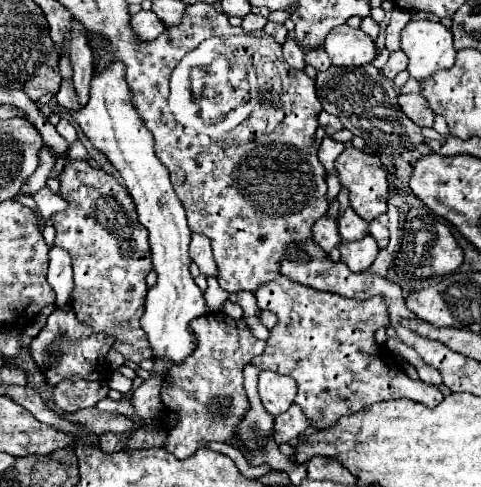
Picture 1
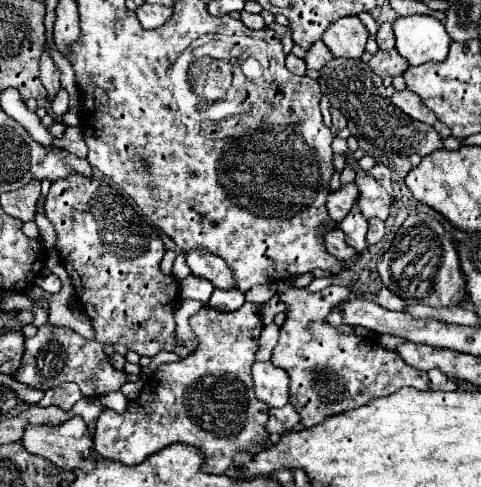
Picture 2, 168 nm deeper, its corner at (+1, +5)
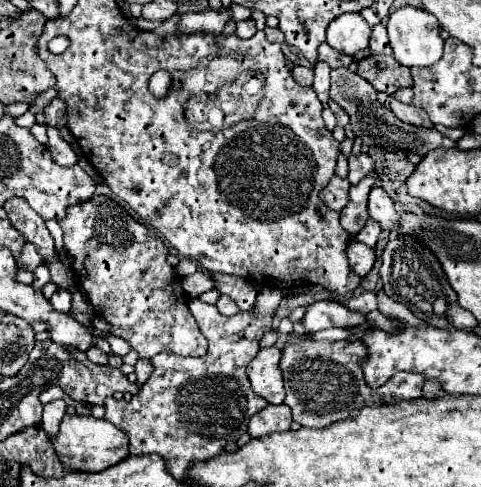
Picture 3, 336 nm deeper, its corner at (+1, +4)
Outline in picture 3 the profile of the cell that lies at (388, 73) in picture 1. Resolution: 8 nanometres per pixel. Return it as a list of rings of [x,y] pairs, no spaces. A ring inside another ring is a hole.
[[[369,55],[357,63],[357,75],[369,81],[375,91],[393,95],[401,87],[411,87],[411,71],[397,63],[391,55]]]

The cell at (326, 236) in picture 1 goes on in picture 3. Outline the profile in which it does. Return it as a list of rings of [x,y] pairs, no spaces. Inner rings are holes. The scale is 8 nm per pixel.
[[[355,239],[347,247],[347,257],[351,269],[361,277],[365,277],[375,263],[375,251],[371,247],[365,247],[363,243],[357,243]]]

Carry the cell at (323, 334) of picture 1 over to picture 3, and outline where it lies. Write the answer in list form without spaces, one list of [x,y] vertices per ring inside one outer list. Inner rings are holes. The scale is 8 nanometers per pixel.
[[[293,341],[283,349],[281,371],[285,381],[285,405],[293,413],[293,421],[301,427],[321,429],[335,421],[347,419],[351,409],[359,407],[379,407],[397,401],[417,401],[421,399],[423,375],[417,373],[397,373],[389,383],[373,391],[359,367],[359,359],[365,357],[365,345],[361,341]]]

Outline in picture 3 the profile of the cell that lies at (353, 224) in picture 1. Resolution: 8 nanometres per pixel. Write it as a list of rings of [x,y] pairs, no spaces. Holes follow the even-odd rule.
[[[333,175],[333,179],[327,183],[325,191],[321,191],[321,201],[333,209],[333,211],[341,211],[345,207],[345,203],[349,201],[349,179],[343,179],[343,177],[337,177]]]

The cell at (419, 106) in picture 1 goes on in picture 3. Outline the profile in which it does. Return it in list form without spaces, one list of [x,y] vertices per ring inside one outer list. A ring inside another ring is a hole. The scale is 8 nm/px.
[[[391,99],[391,111],[403,123],[409,123],[409,125],[415,125],[415,127],[431,127],[429,117],[425,115],[425,111],[417,109],[415,105],[405,105],[397,99]]]

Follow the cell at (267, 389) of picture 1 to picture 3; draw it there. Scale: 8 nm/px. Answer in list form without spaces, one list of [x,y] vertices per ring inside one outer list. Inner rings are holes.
[[[273,345],[259,349],[255,359],[247,365],[247,377],[251,381],[253,391],[273,405],[281,405],[285,399],[279,359],[281,359],[281,349]]]

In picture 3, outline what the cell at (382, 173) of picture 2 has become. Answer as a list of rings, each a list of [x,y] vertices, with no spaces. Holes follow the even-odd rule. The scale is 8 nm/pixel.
[[[367,153],[349,157],[349,175],[347,175],[347,179],[351,183],[359,183],[369,171],[375,171],[375,165],[373,165],[373,159]]]

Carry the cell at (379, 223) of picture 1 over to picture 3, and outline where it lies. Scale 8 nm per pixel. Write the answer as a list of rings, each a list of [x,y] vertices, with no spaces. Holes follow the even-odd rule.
[[[368,219],[365,223],[363,229],[356,235],[356,240],[365,243],[367,247],[375,247],[375,243],[377,243],[377,237],[379,237],[379,233],[381,233],[381,227],[379,227],[379,223],[375,221],[375,219]]]

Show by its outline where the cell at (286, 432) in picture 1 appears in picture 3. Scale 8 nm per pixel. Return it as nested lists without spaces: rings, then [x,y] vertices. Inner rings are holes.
[[[267,405],[263,411],[255,413],[249,419],[247,433],[251,437],[261,437],[273,431],[289,431],[291,411],[285,405]]]

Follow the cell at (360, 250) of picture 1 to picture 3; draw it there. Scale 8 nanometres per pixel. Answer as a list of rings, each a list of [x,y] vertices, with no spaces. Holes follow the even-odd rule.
[[[369,173],[365,179],[361,179],[357,185],[351,185],[349,189],[349,203],[341,209],[341,225],[351,233],[357,235],[365,221],[369,219],[367,215],[367,195],[375,183],[375,173]]]

